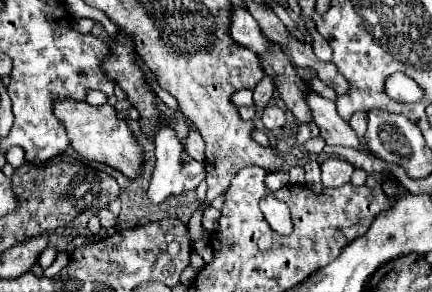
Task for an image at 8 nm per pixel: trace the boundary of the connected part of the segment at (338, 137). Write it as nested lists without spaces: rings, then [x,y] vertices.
[[[309,93],[307,97],[309,107],[313,111],[313,121],[319,125],[321,129],[321,137],[325,139],[327,145],[343,145],[343,147],[353,147],[359,151],[365,151],[373,157],[377,157],[367,143],[363,143],[357,133],[351,129],[351,125],[347,121],[343,121],[337,111],[335,111],[335,101],[321,97],[319,93]]]

